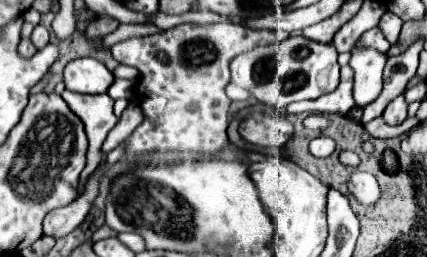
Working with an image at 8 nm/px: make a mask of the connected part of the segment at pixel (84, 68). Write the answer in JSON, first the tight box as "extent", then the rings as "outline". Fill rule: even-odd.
{"extent":[64,58,114,94],"outline":[[[76,58],[64,68],[64,84],[72,92],[102,94],[114,82],[112,72],[96,58]]]}

